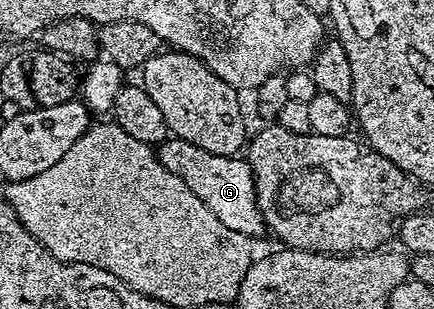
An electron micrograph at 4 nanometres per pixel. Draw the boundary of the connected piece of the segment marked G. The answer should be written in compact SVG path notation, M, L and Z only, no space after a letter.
M169 136L156 147L157 159L219 216L219 220L231 232L256 236L266 233L265 215L261 212L261 203L257 201L257 185L253 179L253 169L241 156L216 154L202 146L191 144L182 138Z

